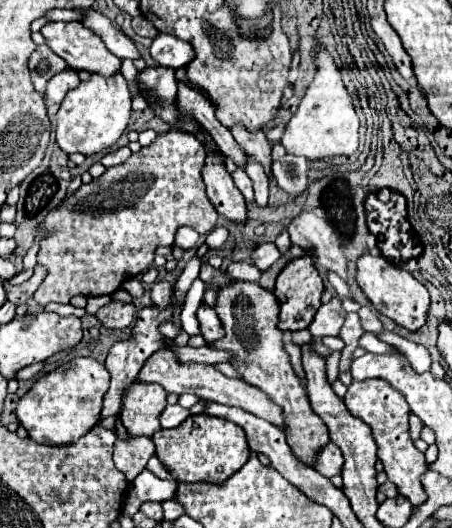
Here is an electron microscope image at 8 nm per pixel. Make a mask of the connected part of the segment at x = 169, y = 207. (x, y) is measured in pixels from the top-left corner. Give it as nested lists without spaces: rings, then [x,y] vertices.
[[[172,129],[158,135],[150,147],[142,147],[138,153],[132,153],[122,165],[106,169],[100,179],[82,185],[74,195],[66,197],[38,229],[38,237],[46,235],[46,239],[40,241],[38,263],[48,267],[48,275],[34,293],[34,299],[40,305],[48,305],[50,301],[70,303],[76,295],[112,295],[124,281],[142,275],[152,265],[156,247],[174,245],[178,227],[188,225],[198,233],[210,233],[216,225],[218,213],[214,213],[214,205],[210,205],[210,199],[206,197],[206,185],[200,175],[204,157],[204,145],[194,135]]]

